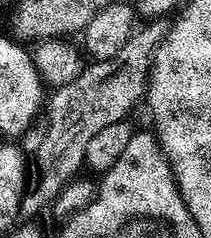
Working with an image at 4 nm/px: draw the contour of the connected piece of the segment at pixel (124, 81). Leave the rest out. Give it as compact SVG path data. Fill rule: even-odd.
M167 17L153 18L144 25L132 34L118 56L89 63L90 66L83 67L76 78L62 85L53 96L51 93L46 106L48 126L34 156L36 181L33 184L31 181L20 201L21 219L32 220L42 210L47 211L67 182L81 171L80 168L83 169L87 144L92 137L105 126L125 119L129 111L145 97L152 61L160 42L168 35L170 22Z

